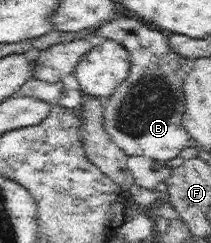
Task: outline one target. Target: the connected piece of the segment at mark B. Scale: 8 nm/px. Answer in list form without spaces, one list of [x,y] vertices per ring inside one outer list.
[[[112,19],[95,29],[92,39],[96,41],[112,40],[123,45],[129,54],[129,75],[124,79],[115,92],[109,97],[104,109],[103,123],[105,131],[111,136],[112,142],[117,144],[126,155],[143,156],[156,164],[169,163],[177,158],[187,147],[190,135],[183,128],[181,119],[185,113],[186,102],[183,92],[184,78],[187,71],[191,71],[193,62],[174,53],[168,43],[168,33],[159,29],[151,29],[153,25],[143,25],[140,19]]]

